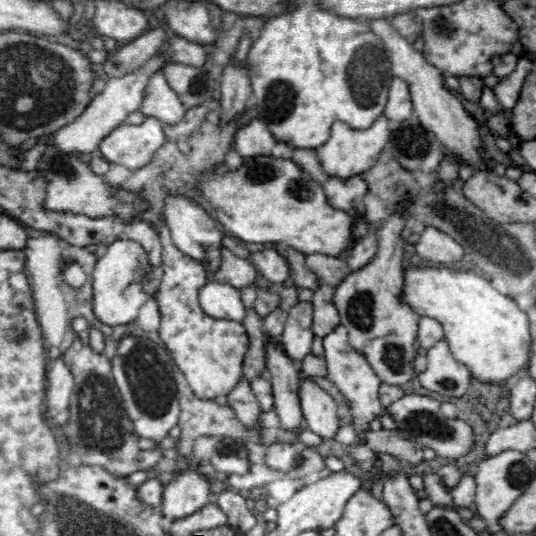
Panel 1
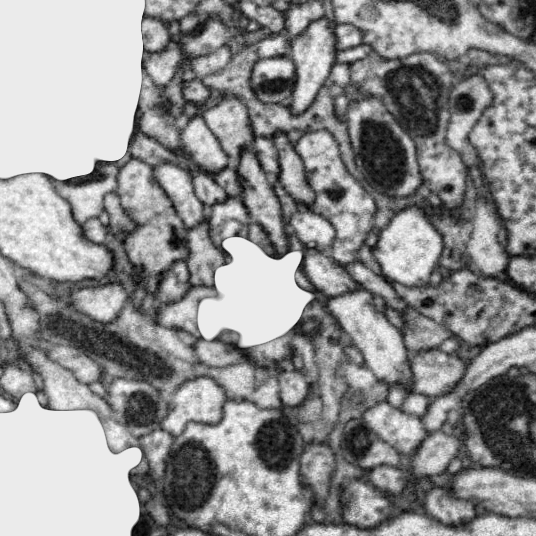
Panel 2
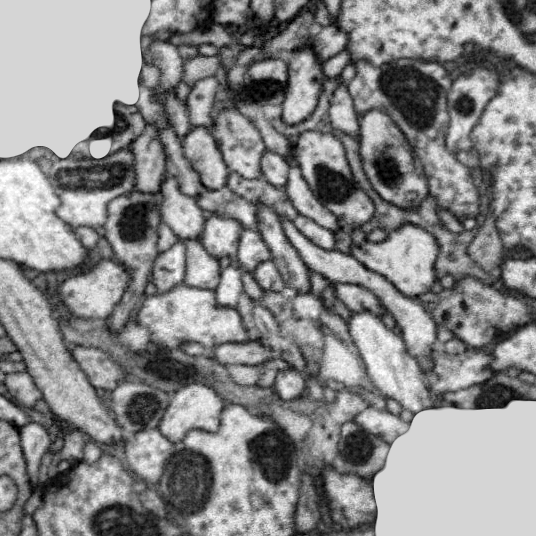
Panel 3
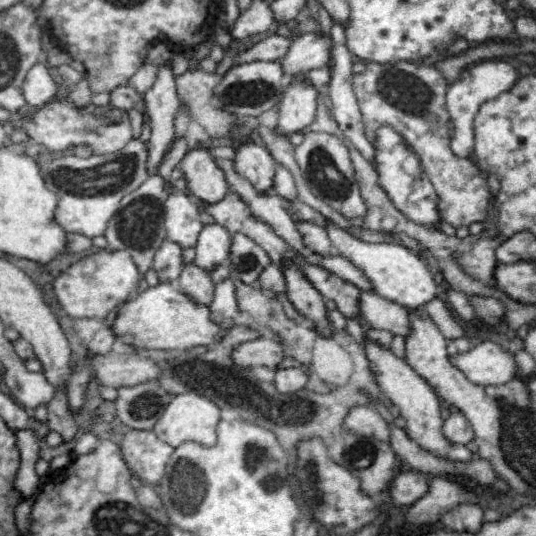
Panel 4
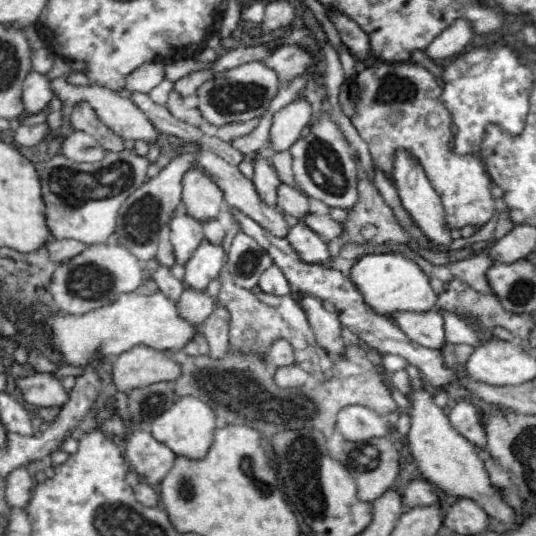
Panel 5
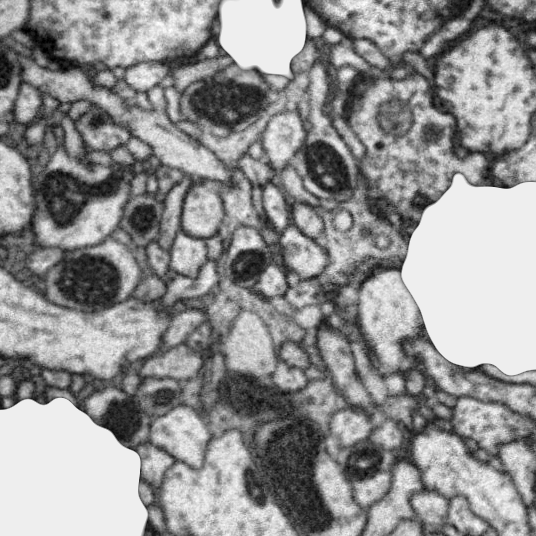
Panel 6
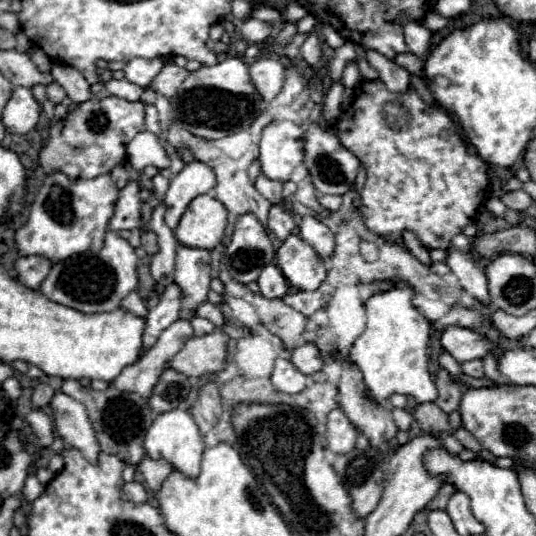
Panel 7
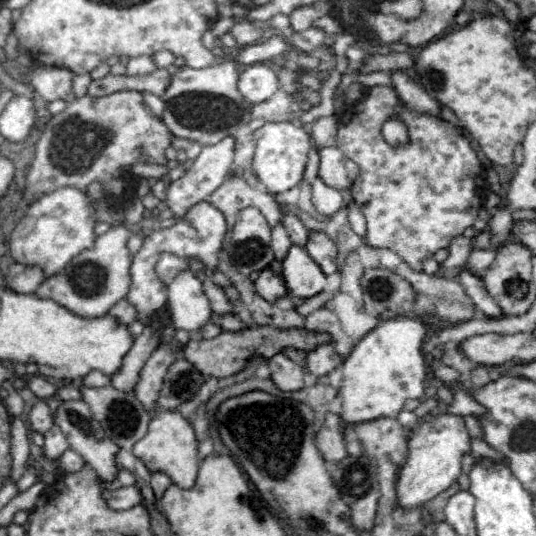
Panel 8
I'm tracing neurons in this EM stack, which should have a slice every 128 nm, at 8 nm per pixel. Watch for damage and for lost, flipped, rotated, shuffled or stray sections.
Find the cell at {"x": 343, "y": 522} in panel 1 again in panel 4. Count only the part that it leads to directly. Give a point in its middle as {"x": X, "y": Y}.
{"x": 163, "y": 102}

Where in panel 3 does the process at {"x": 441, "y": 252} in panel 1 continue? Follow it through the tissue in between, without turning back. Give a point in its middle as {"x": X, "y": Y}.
{"x": 93, "y": 295}

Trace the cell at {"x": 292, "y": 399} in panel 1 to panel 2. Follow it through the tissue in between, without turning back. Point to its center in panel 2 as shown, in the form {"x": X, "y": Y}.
{"x": 260, "y": 198}

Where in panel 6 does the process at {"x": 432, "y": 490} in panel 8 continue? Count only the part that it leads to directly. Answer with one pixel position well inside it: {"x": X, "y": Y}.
{"x": 383, "y": 518}

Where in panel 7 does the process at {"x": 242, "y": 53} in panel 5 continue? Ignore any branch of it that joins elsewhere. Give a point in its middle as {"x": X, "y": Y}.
{"x": 172, "y": 76}

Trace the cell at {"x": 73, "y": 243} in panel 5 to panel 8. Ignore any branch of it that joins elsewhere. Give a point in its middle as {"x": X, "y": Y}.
{"x": 23, "y": 279}

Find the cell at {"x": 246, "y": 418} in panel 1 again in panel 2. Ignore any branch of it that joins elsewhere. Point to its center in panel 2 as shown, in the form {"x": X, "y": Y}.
{"x": 292, "y": 170}

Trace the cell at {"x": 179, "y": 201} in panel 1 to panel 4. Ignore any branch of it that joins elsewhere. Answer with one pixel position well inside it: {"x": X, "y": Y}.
{"x": 416, "y": 399}

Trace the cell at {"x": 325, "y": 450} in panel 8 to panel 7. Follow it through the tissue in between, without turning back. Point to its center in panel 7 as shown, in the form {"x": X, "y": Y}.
{"x": 342, "y": 434}

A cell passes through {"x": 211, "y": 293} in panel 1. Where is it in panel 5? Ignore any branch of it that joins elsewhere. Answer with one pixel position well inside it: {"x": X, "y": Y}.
{"x": 314, "y": 250}

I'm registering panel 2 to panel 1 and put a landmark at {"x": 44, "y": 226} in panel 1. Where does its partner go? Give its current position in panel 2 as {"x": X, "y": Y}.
{"x": 495, "y": 283}

